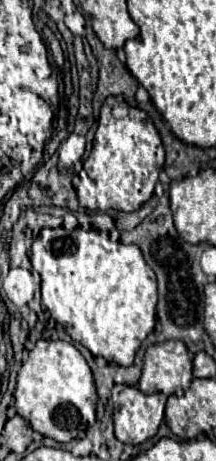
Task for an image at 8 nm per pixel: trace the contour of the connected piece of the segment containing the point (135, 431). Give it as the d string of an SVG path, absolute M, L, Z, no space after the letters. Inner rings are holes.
M115 385L113 387L113 421L115 437L121 443L139 445L151 439L161 421L167 397L163 393L147 395L133 385Z

